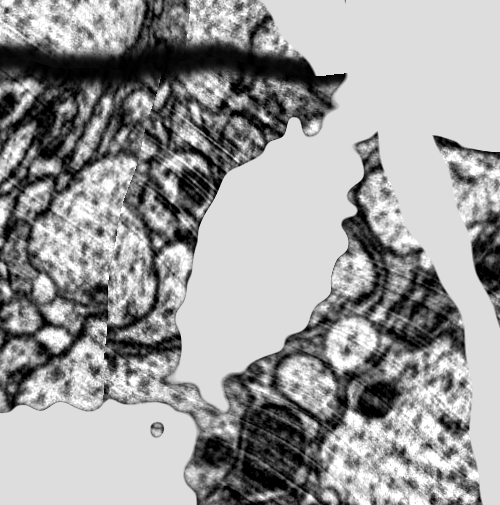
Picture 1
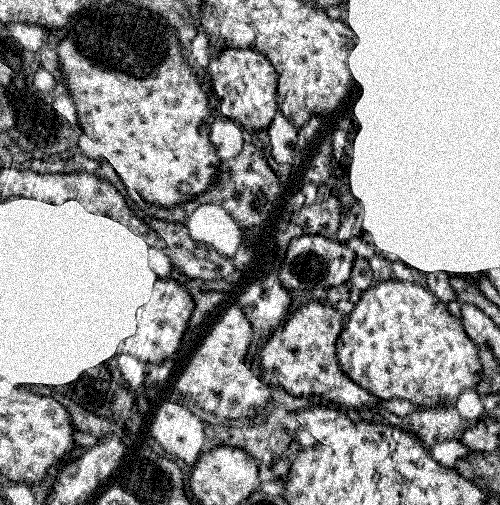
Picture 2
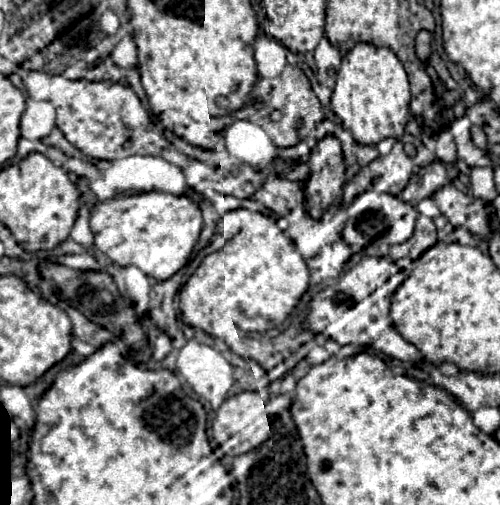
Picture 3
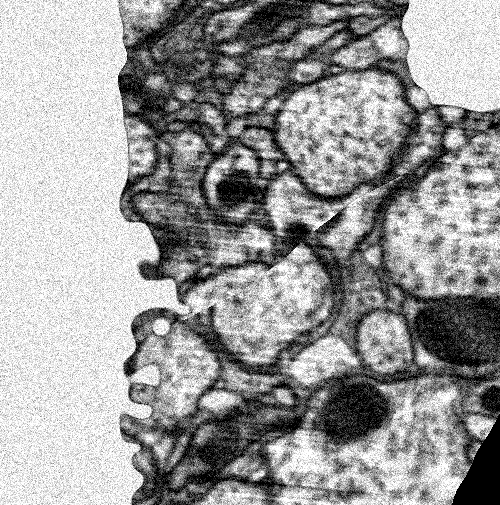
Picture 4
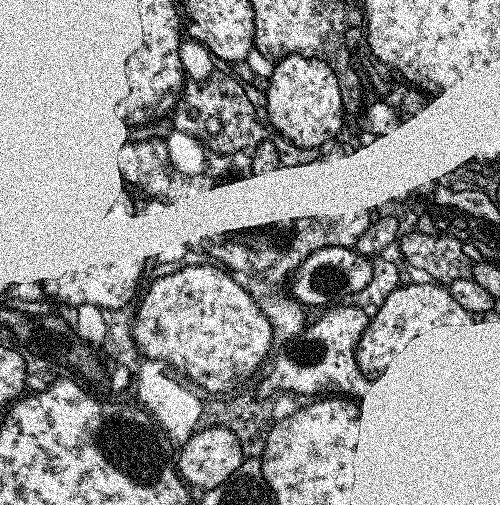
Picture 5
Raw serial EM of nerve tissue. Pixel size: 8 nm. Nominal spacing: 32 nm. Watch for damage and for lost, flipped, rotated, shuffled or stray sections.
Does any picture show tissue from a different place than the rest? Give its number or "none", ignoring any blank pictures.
none

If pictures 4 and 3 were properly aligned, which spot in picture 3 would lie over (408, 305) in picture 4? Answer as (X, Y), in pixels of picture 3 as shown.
(279, 402)

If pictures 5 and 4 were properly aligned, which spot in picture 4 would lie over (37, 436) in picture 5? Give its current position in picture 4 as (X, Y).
(311, 496)

